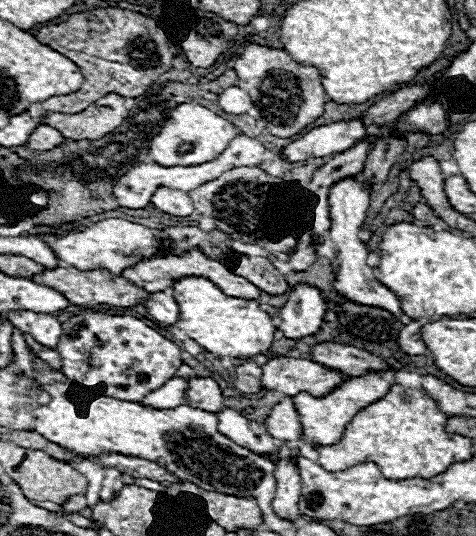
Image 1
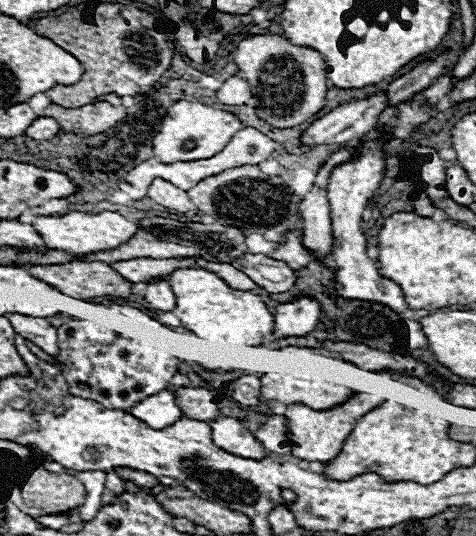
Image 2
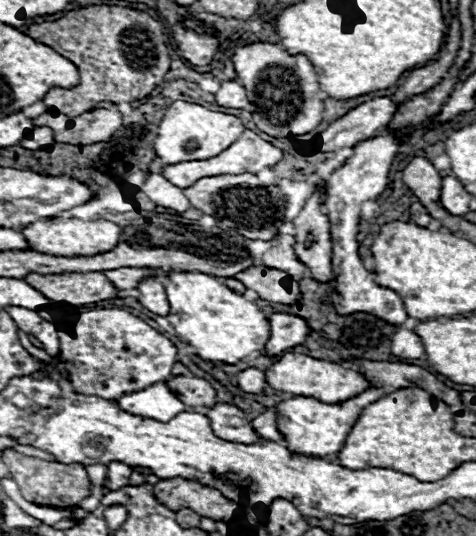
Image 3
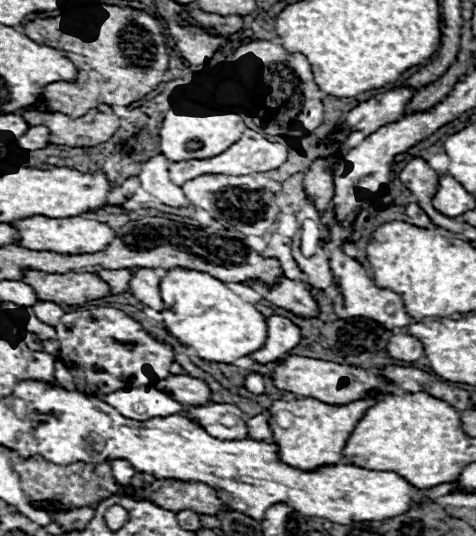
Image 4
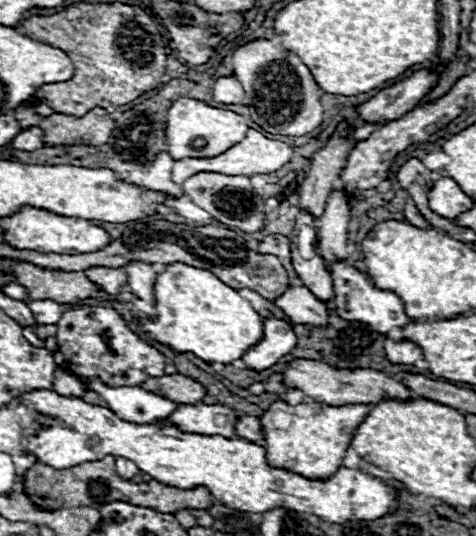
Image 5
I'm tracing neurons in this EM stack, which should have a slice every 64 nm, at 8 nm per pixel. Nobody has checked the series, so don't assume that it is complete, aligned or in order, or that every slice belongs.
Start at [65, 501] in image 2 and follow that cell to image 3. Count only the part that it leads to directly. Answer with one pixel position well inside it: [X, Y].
[56, 485]

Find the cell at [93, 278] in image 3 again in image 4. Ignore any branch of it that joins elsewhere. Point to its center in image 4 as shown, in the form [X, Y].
[68, 288]

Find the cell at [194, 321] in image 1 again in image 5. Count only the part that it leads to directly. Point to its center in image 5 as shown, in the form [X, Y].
[196, 313]

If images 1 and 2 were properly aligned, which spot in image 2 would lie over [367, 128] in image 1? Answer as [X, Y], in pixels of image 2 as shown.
[369, 117]

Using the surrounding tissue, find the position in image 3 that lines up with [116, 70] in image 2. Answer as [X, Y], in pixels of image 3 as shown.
[115, 74]

